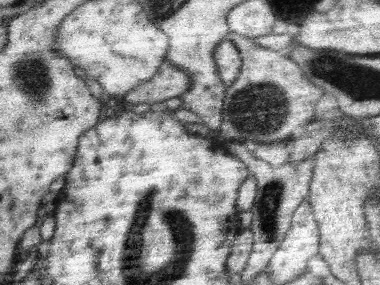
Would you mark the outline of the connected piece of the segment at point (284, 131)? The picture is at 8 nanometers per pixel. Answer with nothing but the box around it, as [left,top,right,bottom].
[219,32,324,145]

